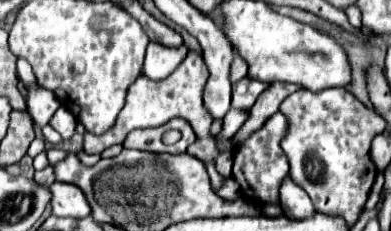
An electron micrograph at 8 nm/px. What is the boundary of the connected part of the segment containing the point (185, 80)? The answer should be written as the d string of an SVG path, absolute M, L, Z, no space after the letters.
M189 50L187 58L179 64L179 68L165 80L153 82L147 76L139 76L127 92L127 102L123 106L123 110L119 112L117 122L113 124L111 130L107 130L103 136L95 136L95 134L85 134L85 150L91 154L103 152L105 148L113 146L113 144L123 144L125 136L135 130L135 128L153 128L153 126L161 126L163 122L169 122L171 118L183 118L189 122L189 126L193 128L193 132L197 134L196 141L187 148L187 153L195 158L199 158L203 164L213 162L217 172L221 176L231 176L231 166L233 166L233 154L225 154L219 152L215 146L213 136L209 134L209 126L211 126L211 116L203 106L203 86L207 80L207 68L205 62L201 58L201 54Z

